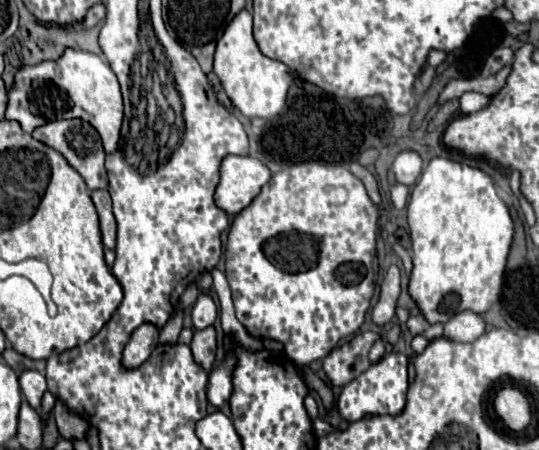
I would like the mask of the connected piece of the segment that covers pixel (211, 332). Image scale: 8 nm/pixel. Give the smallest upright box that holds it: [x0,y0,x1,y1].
[191,327,217,371]

